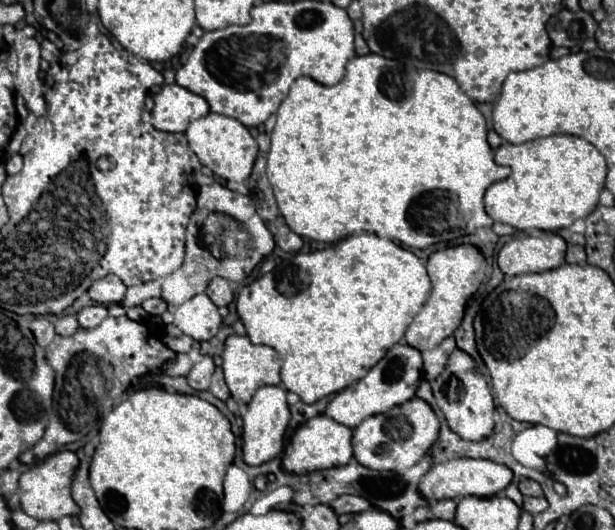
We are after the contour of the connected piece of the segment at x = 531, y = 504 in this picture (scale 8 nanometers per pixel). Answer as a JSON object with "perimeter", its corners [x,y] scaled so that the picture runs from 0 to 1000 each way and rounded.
{"perimeter":[[[852,938],[852,964],[859,968],[878,968],[885,960],[891,960],[891,945],[885,938]]]}

